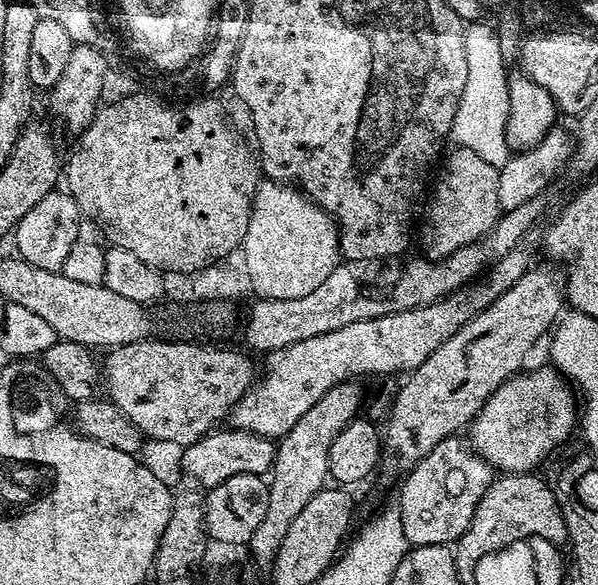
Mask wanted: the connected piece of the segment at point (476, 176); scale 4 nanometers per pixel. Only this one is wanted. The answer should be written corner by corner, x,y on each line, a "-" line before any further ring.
455,146
453,150
445,152
425,200
421,254
435,261
446,259
456,253
456,249
464,249
464,245
472,245
476,240
483,239
498,224
500,214
496,197
498,168
472,153
472,149

